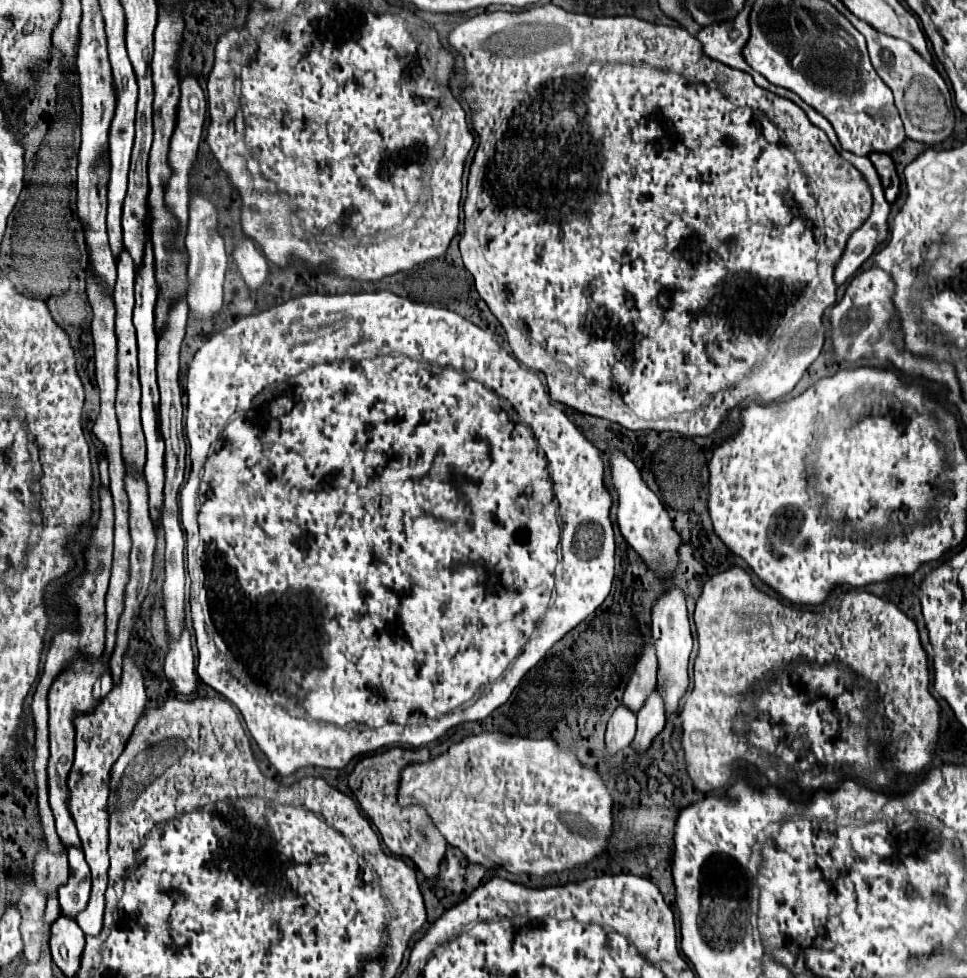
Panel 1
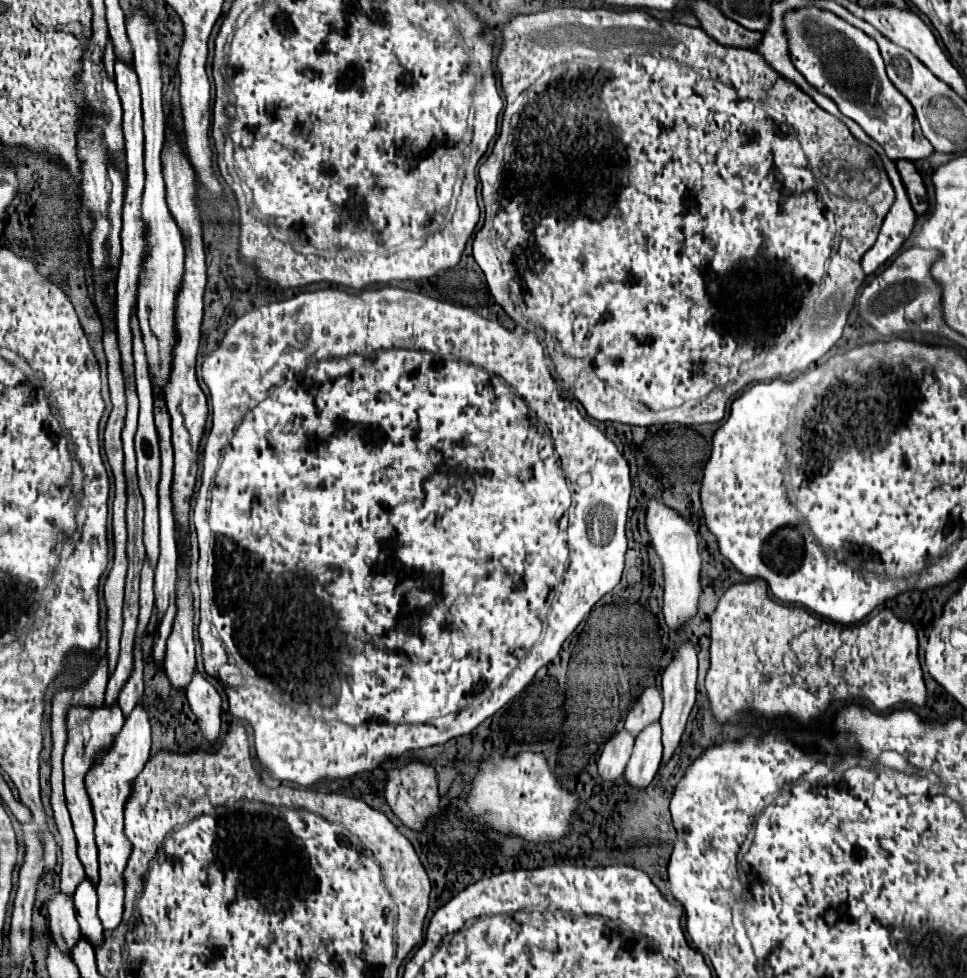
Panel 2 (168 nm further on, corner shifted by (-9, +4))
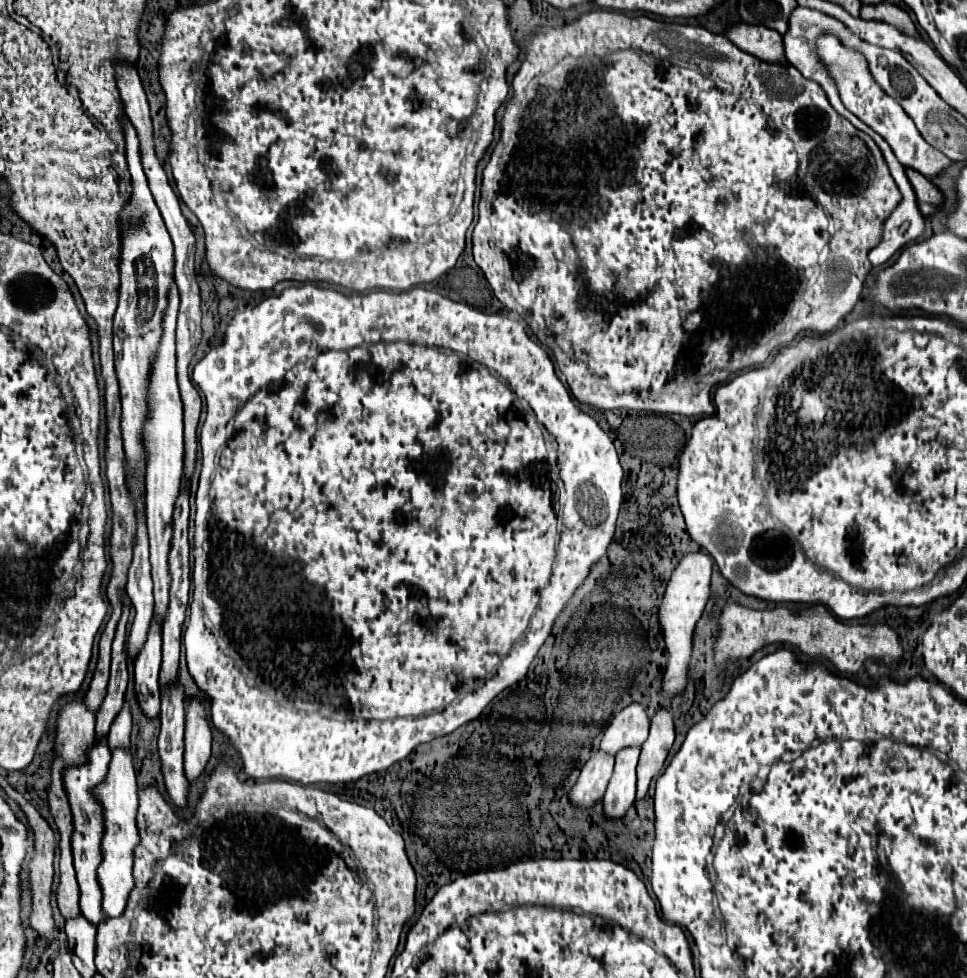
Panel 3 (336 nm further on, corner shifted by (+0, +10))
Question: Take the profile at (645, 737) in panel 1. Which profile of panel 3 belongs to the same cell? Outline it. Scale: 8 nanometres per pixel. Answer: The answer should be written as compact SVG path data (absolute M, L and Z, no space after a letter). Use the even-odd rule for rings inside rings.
M625 747L615 755L615 771L609 781L607 793L603 797L605 815L609 817L623 817L625 811L635 801L635 767L639 761L641 747Z

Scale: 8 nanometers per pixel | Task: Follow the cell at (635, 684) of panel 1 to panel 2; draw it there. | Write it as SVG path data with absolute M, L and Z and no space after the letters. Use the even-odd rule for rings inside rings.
M644 689L640 699L630 709L624 729L636 737L644 727L658 721L660 713L662 713L662 693L658 689Z

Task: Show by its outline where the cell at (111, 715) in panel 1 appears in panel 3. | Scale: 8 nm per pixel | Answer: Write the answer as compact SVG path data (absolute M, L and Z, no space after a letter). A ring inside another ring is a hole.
M117 747L113 751L109 771L105 779L93 787L93 797L101 805L103 811L103 841L101 841L101 865L97 869L97 881L103 893L101 909L107 917L119 917L125 909L127 895L133 889L133 875L131 875L131 853L133 847L139 843L139 833L135 825L135 813L137 813L137 779L135 779L135 767L133 767L133 753L131 749Z

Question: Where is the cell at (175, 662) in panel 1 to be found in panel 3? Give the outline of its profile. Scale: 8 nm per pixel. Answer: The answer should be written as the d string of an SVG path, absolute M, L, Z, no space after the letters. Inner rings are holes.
M187 697L185 719L185 775L197 779L211 755L211 725L205 717L205 699Z

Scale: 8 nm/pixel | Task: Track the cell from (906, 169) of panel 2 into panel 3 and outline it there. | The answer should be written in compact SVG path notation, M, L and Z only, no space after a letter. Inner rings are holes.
M905 169L905 175L907 175L909 183L913 185L919 211L923 215L935 213L937 207L941 205L941 193L937 191L937 187L929 179L925 179L919 171L915 171L915 169Z

